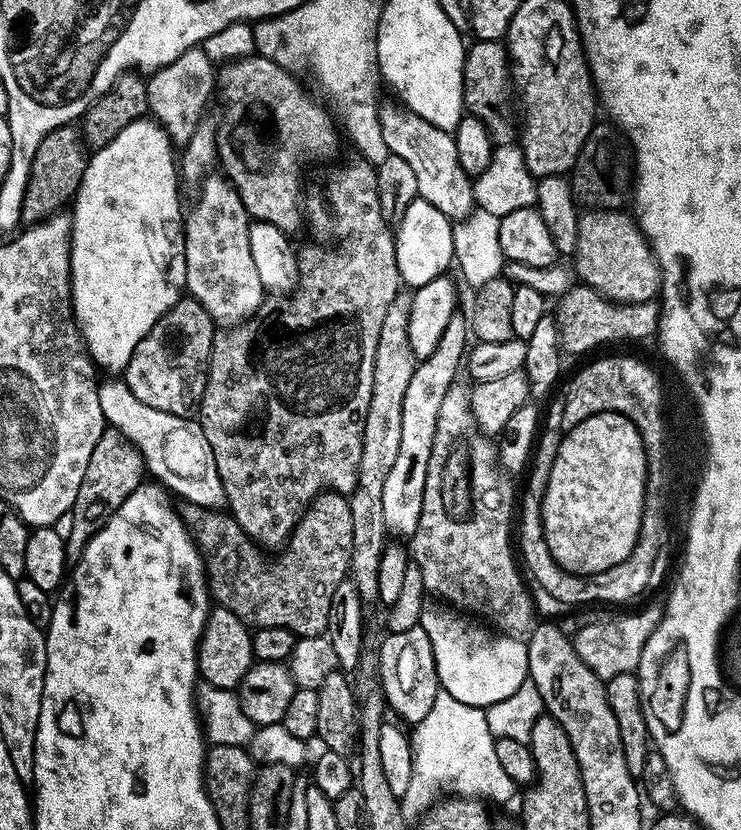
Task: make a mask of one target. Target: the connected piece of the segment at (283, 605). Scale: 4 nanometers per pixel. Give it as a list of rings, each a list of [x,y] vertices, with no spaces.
[[[327,491],[314,497],[308,511],[297,522],[287,544],[277,555],[281,556],[272,561],[263,560],[260,557],[261,549],[253,544],[248,535],[240,529],[238,522],[223,511],[199,508],[194,504],[184,504],[182,519],[192,534],[192,540],[200,552],[200,557],[204,560],[204,574],[208,577],[208,591],[211,599],[219,607],[230,610],[230,614],[238,614],[241,622],[253,629],[282,626],[298,638],[322,636],[328,632],[328,624],[332,621],[332,611],[330,610],[332,595],[349,575],[352,562],[354,522],[350,518],[347,495]]]

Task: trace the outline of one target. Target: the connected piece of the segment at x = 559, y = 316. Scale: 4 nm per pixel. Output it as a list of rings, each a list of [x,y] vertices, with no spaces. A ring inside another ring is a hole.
[[[582,283],[573,286],[555,304],[554,319],[556,329],[560,331],[560,347],[565,353],[573,352],[576,356],[583,352],[592,352],[603,344],[612,344],[615,340],[644,340],[647,336],[655,337],[660,326],[659,303],[647,300],[637,304],[616,304]]]

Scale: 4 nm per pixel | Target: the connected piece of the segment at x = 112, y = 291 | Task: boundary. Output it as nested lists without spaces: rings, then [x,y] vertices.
[[[151,118],[135,120],[114,138],[106,146],[95,149],[88,157],[88,165],[84,171],[84,177],[80,188],[76,191],[74,199],[70,204],[70,215],[72,218],[72,245],[70,246],[70,274],[72,275],[72,314],[76,317],[76,325],[80,327],[80,336],[84,340],[84,347],[88,349],[93,364],[97,369],[106,371],[108,374],[123,373],[124,367],[130,362],[138,342],[146,338],[146,334],[158,322],[162,314],[166,314],[168,308],[176,305],[181,299],[182,286],[186,282],[186,254],[184,253],[184,220],[182,219],[182,208],[180,212],[180,192],[176,189],[178,185],[178,164],[174,159],[174,145],[164,133],[164,128]]]

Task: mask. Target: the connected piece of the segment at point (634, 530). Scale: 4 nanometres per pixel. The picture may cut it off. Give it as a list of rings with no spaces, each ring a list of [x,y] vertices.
[[[593,411],[563,433],[550,467],[540,515],[540,527],[546,544],[558,566],[575,575],[594,575],[617,565],[630,555],[639,540],[647,472],[647,451],[642,434],[635,428],[634,422],[622,413]]]

